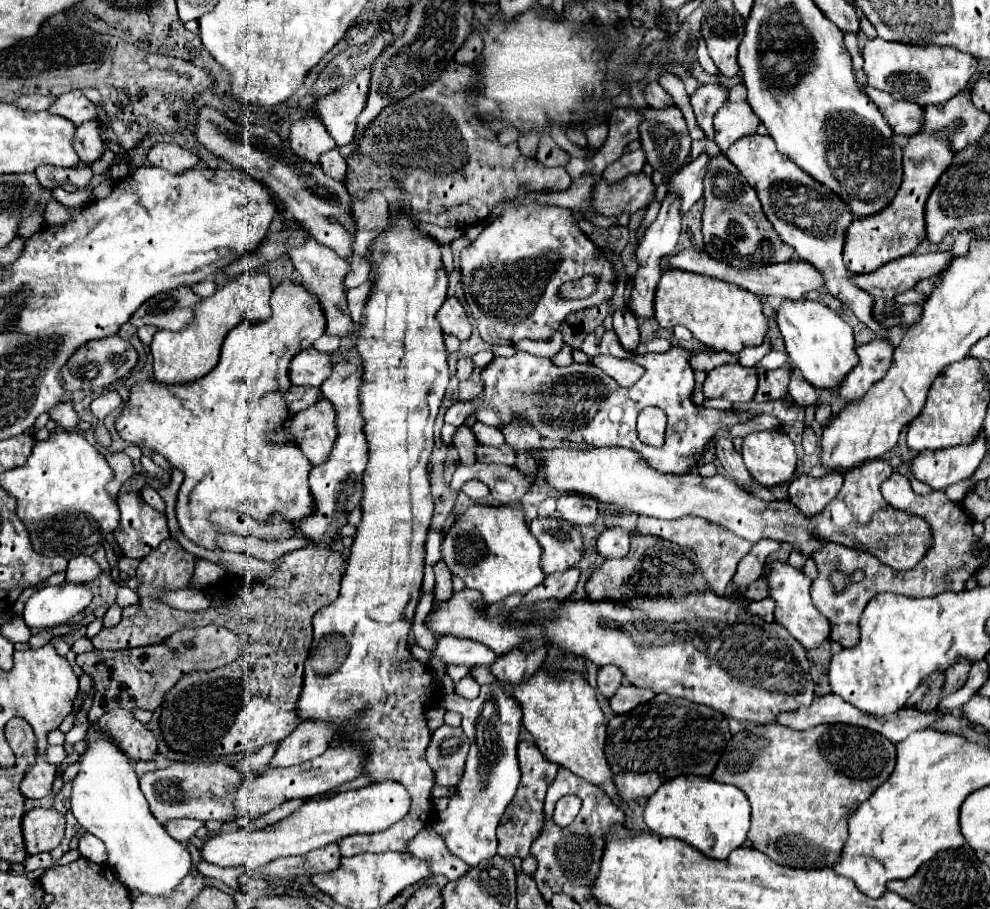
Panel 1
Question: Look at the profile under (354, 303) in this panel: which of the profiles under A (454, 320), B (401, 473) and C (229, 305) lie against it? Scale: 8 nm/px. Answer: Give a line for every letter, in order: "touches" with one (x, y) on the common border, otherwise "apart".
A: apart
B: touches (365, 300)
C: apart

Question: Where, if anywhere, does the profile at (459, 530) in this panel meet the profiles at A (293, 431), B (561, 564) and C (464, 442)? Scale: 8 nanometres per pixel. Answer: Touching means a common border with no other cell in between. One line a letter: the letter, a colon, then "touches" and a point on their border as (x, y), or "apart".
A: apart
B: touches (540, 548)
C: apart

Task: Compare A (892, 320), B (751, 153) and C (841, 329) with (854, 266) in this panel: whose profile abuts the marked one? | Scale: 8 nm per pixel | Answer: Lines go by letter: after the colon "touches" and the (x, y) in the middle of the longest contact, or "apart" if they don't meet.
A: apart
B: touches (843, 247)
C: apart

